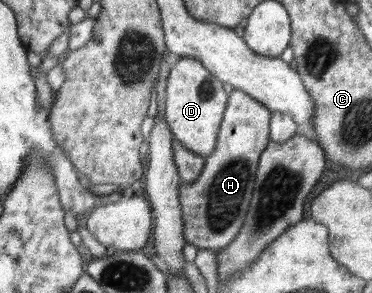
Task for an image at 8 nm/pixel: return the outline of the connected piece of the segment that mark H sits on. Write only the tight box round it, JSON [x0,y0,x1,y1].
[179,89,272,251]

